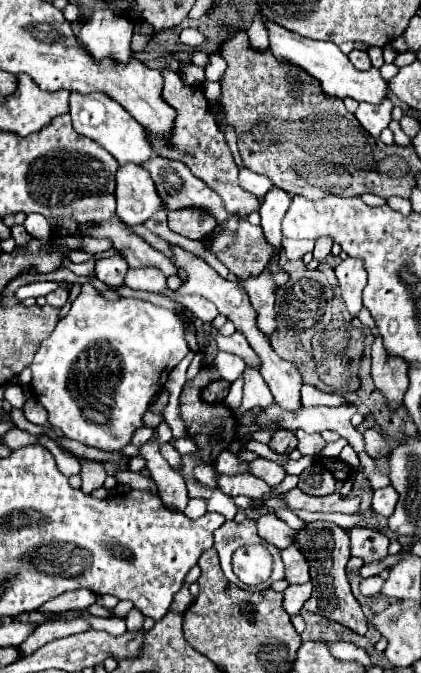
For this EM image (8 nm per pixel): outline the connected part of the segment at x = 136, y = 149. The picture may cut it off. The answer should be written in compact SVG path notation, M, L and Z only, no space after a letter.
M71 92L71 112L69 114L73 118L73 128L77 130L77 134L99 142L119 162L119 166L123 166L127 162L143 164L145 160L149 160L155 154L151 150L151 144L145 138L143 126L139 126L139 122L135 122L135 118L131 118L131 114L127 114L127 110L123 110L119 104L115 104L111 98L107 98L107 94Z

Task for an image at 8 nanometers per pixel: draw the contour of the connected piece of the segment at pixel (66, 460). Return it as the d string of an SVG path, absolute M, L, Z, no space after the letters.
M46 434L39 436L39 444L45 446L57 460L57 468L65 474L65 476L73 476L73 474L81 474L81 462L71 456L71 454L65 454L63 450L57 446L56 442L50 439Z

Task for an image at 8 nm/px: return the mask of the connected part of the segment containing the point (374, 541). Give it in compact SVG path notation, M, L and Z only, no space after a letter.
M353 528L351 530L351 556L359 556L363 562L373 562L387 556L389 538L371 528Z

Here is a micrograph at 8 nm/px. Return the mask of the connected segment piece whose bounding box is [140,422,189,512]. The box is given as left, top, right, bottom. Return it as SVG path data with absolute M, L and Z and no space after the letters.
M163 422L157 428L157 434L155 442L149 441L140 447L140 456L147 460L147 470L151 472L151 478L157 482L159 498L165 502L165 506L183 512L189 502L185 480L169 468L167 460L160 453L160 445L171 440L171 428L167 426L167 422Z

